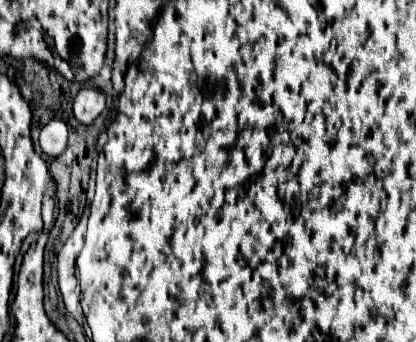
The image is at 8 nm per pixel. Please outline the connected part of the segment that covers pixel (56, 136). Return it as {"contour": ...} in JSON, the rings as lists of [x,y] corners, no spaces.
{"contour":[[[52,118],[40,130],[40,146],[48,156],[60,154],[66,148],[66,140],[68,140],[68,126],[60,118]]]}

